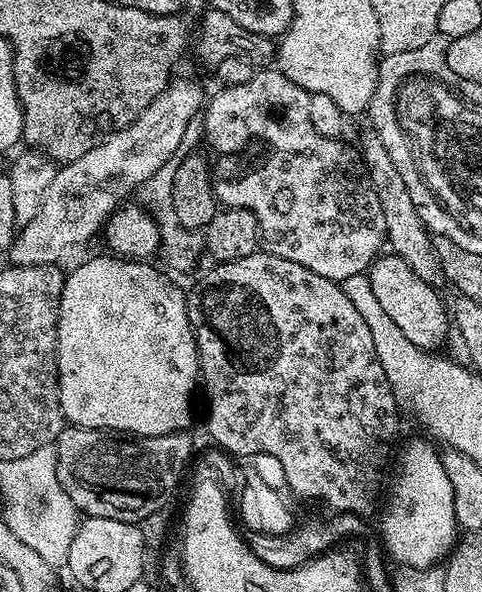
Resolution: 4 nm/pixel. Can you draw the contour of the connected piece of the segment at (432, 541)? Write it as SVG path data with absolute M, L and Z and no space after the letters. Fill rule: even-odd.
M414 438L403 448L398 458L398 479L391 490L389 487L381 511L380 542L385 553L391 559L394 557L399 567L412 570L437 567L453 551L460 534L456 512L452 508L452 484L448 481L448 472L444 472L442 454L434 451L435 443L430 442Z

